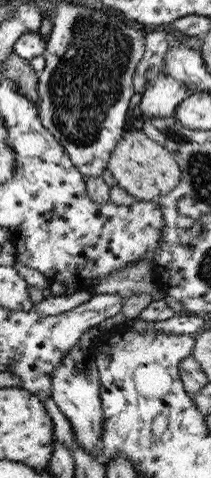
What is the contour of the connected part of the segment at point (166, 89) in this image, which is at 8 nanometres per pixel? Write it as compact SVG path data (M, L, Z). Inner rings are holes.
M161 67L161 72L141 94L139 109L143 117L171 116L176 105L190 94L181 82L168 78Z

